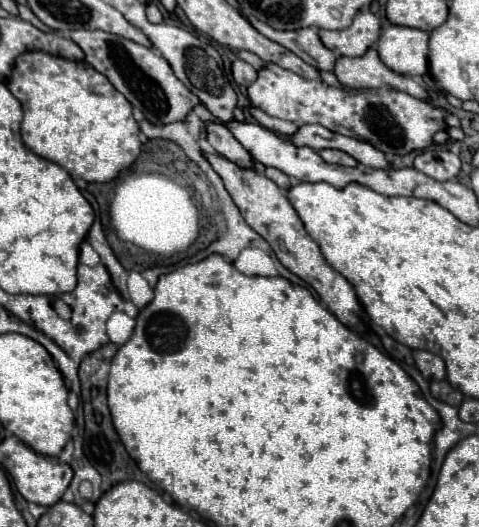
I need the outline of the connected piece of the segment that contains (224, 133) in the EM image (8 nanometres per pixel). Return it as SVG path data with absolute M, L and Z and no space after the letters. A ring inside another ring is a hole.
M207 124L207 142L217 150L217 154L221 154L223 158L227 158L229 162L235 162L239 168L251 168L253 170L253 156L243 150L241 142L227 130L227 126L223 124Z

